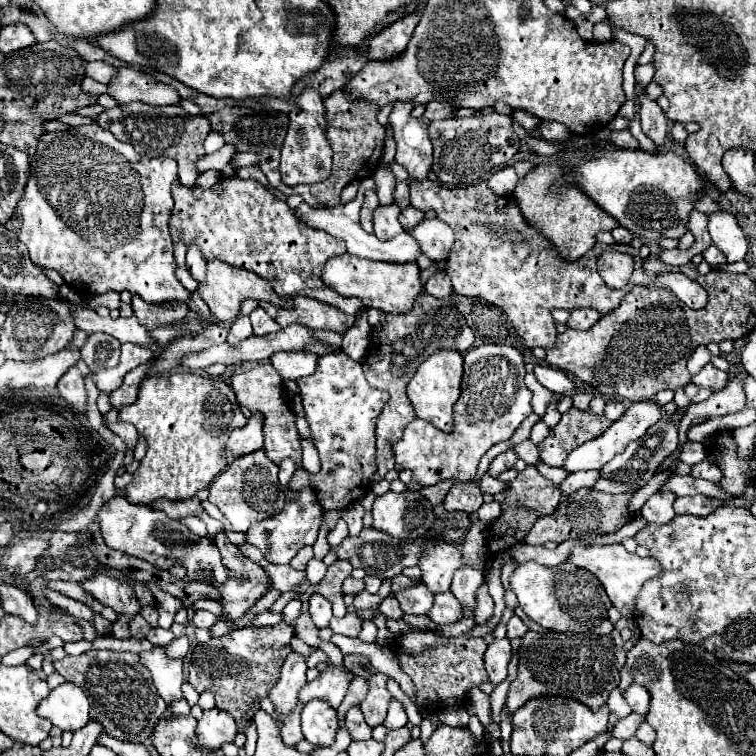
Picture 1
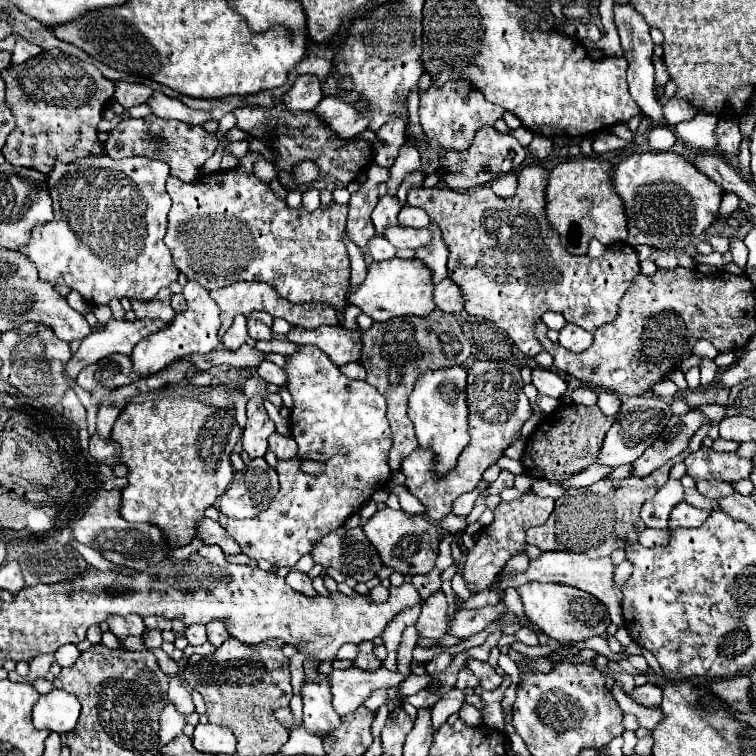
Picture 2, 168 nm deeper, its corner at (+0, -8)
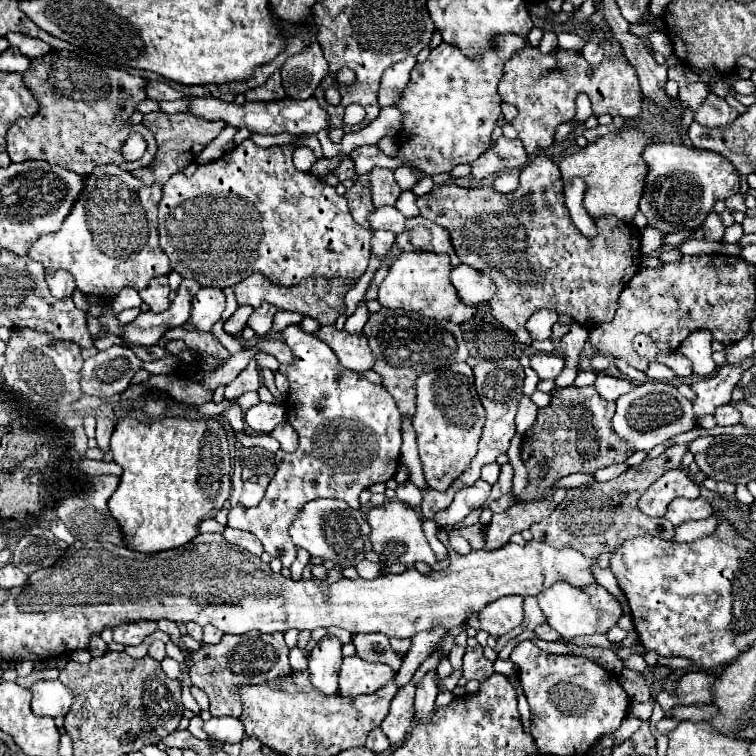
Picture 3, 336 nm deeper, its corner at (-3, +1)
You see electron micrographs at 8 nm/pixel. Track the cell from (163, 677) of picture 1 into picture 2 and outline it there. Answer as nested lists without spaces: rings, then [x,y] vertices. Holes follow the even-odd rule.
[[[167,703],[163,713],[161,713],[161,729],[159,729],[159,745],[167,745],[171,739],[175,739],[177,735],[181,735],[185,727],[185,717],[181,713],[177,713],[177,709]]]

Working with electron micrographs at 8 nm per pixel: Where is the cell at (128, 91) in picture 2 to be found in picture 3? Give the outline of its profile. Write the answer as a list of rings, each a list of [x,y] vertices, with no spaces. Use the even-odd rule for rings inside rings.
[[[148,82],[146,84],[146,96],[150,98],[150,100],[156,100],[156,102],[160,102],[160,100],[178,100],[178,98],[182,98],[184,94],[180,94],[180,92],[176,92],[174,88],[170,88],[166,82]]]

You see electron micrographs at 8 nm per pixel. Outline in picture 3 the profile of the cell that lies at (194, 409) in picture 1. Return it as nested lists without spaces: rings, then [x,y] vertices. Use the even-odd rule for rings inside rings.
[[[222,414],[202,420],[178,416],[150,424],[126,416],[116,424],[110,450],[124,472],[108,508],[120,522],[128,548],[160,552],[198,536],[198,524],[214,518],[230,498],[230,434],[232,428]]]

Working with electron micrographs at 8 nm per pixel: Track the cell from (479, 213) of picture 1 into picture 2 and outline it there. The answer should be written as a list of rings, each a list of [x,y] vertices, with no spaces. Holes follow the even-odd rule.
[[[529,165],[519,171],[517,193],[509,199],[497,197],[491,187],[463,193],[441,187],[411,189],[407,195],[407,203],[423,209],[443,231],[451,251],[449,277],[465,295],[465,311],[493,321],[529,357],[541,351],[533,337],[533,323],[545,311],[561,313],[567,323],[593,333],[615,319],[621,297],[639,273],[639,259],[631,245],[611,247],[601,259],[571,255],[545,215],[547,181],[547,169]]]

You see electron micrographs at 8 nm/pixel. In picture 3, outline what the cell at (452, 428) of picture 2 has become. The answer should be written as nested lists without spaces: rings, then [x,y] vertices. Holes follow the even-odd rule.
[[[466,362],[420,374],[416,380],[416,390],[418,398],[412,424],[416,430],[416,442],[426,484],[434,490],[444,492],[474,458],[486,414],[474,390],[472,368]]]

